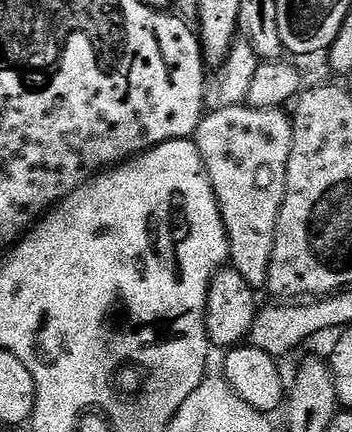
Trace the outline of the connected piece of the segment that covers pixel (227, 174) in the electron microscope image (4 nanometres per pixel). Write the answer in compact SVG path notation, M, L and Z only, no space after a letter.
M245 103L214 107L203 116L192 138L194 146L200 151L206 173L210 176L220 215L224 219L224 227L230 240L229 264L240 271L240 275L244 275L248 287L255 291L265 290L270 278L272 247L276 243L276 223L280 219L280 207L286 198L294 122L284 114L282 109L251 109Z

